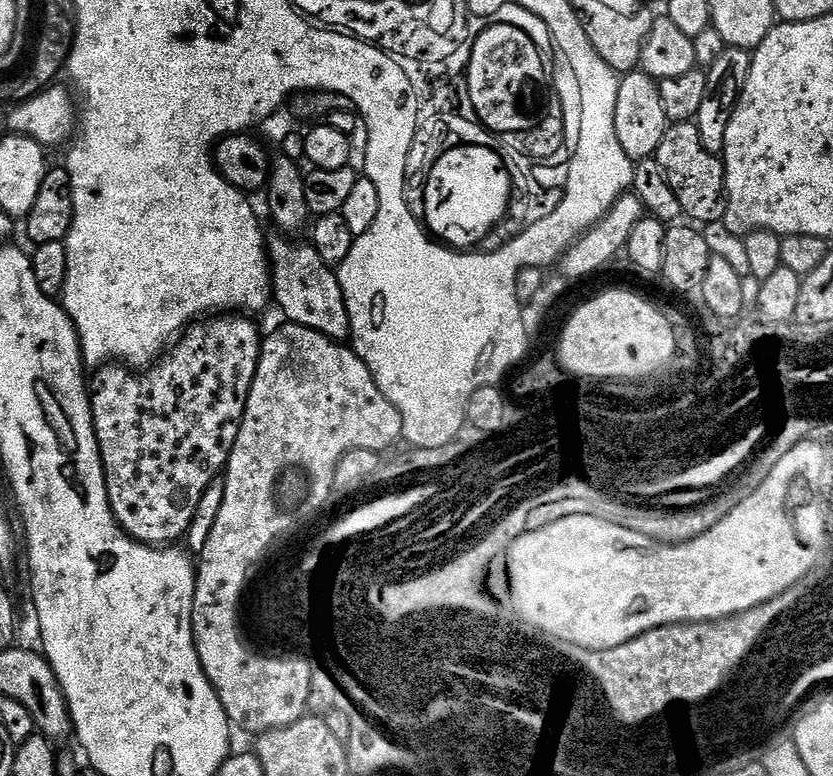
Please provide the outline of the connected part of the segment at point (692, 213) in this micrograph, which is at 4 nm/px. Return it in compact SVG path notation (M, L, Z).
M669 123L666 134L658 146L654 164L664 171L663 179L668 182L685 217L697 225L717 224L724 219L728 209L728 191L726 190L726 174L724 162L720 156L710 154L706 146L702 146L702 138L698 134L695 123Z

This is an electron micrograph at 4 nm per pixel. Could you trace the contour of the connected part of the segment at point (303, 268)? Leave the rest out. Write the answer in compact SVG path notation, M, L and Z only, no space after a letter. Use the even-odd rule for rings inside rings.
M268 240L268 259L272 266L272 295L275 307L284 311L285 321L301 324L326 338L344 342L351 337L348 311L339 275L318 258L311 243L291 244L288 240Z

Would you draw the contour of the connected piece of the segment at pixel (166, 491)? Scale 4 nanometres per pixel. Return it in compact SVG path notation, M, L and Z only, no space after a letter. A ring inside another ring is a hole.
M220 314L215 318L205 319L197 322L181 335L180 339L172 345L168 356L153 372L148 372L144 377L135 376L124 368L104 368L96 376L96 384L91 389L92 398L92 421L100 447L100 457L104 463L106 474L106 490L110 498L112 513L127 536L137 540L139 544L149 546L172 546L176 540L185 539L188 536L188 527L198 510L198 502L202 502L202 494L223 473L228 466L228 459L232 453L234 442L238 438L240 423L246 410L246 398L250 394L250 386L254 382L254 374L258 370L260 361L260 345L262 343L262 332L256 329L255 319L244 314Z

